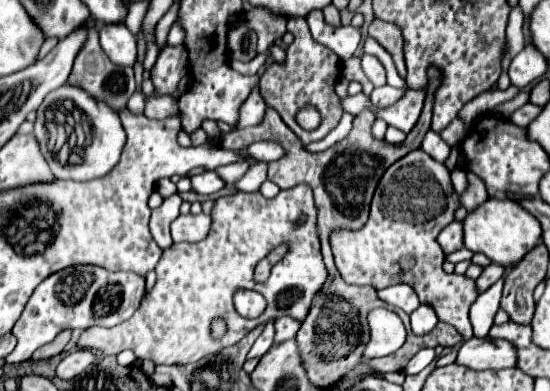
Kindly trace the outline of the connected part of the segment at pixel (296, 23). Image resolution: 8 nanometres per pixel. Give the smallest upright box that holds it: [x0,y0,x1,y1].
[260,17,344,145]

